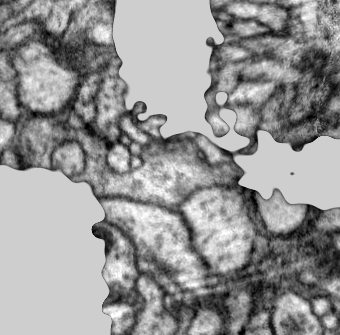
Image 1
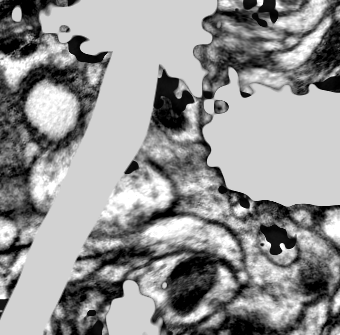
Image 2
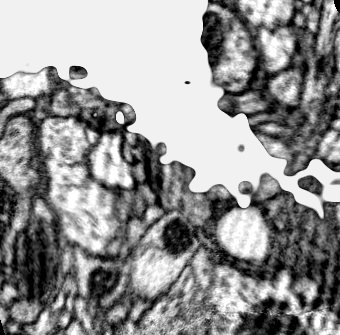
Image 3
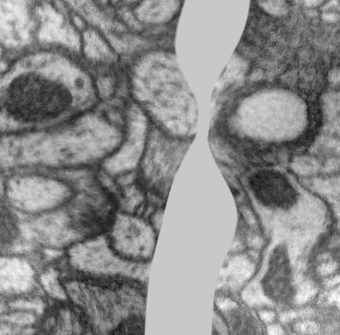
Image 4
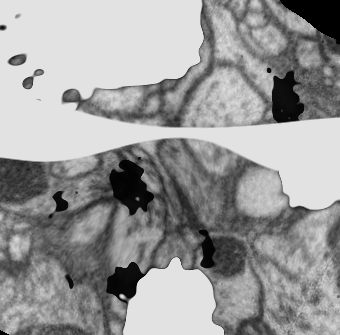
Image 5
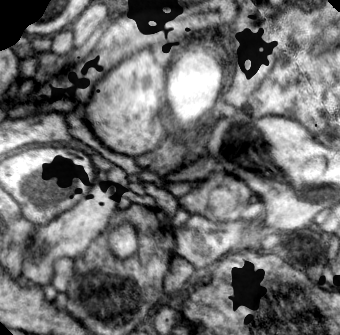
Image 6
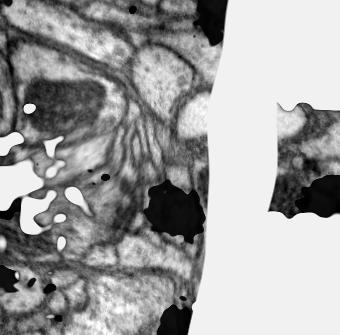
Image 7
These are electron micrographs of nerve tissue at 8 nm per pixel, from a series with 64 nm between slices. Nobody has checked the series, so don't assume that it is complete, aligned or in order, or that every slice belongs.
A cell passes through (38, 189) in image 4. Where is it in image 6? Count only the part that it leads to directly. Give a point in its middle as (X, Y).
(124, 239)

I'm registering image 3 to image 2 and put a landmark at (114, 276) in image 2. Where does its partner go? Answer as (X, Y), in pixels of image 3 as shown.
(264, 96)

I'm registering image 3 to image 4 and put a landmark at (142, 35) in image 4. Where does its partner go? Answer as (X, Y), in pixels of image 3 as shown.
(309, 143)

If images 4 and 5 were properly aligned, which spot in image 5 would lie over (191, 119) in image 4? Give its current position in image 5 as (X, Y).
(215, 162)

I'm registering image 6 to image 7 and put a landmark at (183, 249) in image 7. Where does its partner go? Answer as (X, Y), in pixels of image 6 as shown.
(245, 216)

